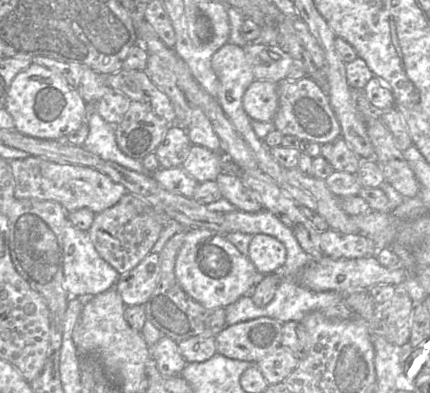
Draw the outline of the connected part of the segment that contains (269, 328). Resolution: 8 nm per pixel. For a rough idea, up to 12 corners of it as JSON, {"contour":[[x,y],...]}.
{"contour":[[283,323],[227,326],[217,353],[258,363],[282,346]]}

